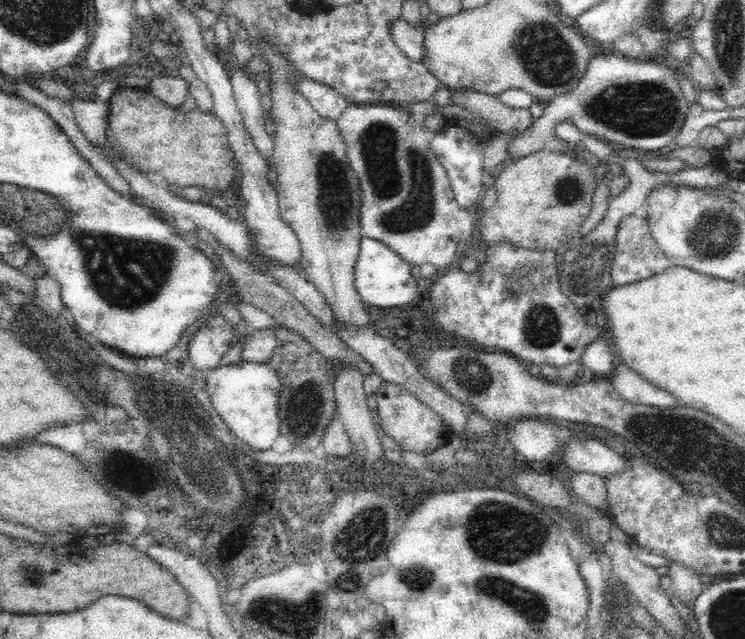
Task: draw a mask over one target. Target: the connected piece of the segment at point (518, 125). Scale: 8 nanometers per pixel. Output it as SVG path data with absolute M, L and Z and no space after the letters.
M451 89L451 104L468 110L478 120L484 120L498 132L509 132L518 136L526 131L534 120L528 108L512 108L502 103L498 95L490 95L473 89Z

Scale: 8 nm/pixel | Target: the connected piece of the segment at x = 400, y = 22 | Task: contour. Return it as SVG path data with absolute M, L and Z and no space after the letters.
M396 17L391 22L389 35L407 58L418 62L424 58L423 46L421 46L423 41L422 25L414 27L402 17Z

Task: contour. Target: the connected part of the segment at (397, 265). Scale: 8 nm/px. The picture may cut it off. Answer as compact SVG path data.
M360 237L358 260L354 272L354 285L362 301L368 302L372 306L404 306L404 304L412 302L414 296L416 296L417 283L411 276L411 270L410 265L400 259L396 253L392 253L392 250L385 244L373 238Z

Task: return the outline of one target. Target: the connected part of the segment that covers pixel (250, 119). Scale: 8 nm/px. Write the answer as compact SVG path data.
M232 66L226 68L226 73L233 88L236 104L244 119L244 126L250 131L258 152L268 161L273 154L273 140L264 126L266 117L260 102L259 81L247 72Z

